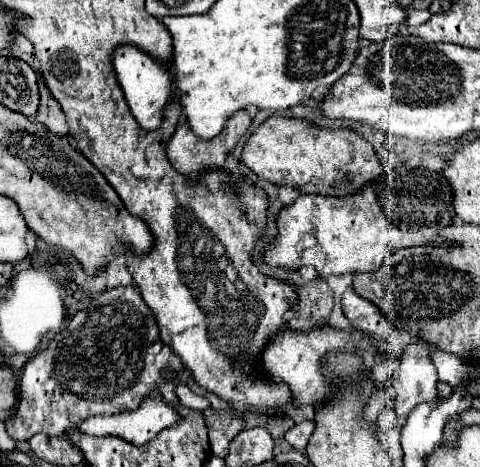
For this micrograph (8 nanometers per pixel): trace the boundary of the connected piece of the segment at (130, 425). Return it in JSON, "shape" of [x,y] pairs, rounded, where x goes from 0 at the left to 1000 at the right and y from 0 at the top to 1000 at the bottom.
{"shape":[[[308,846],[283,880],[250,889],[192,893],[167,914],[192,931],[242,931],[271,949],[296,953],[321,940],[338,919],[367,906],[367,880],[346,867],[329,846]]]}

